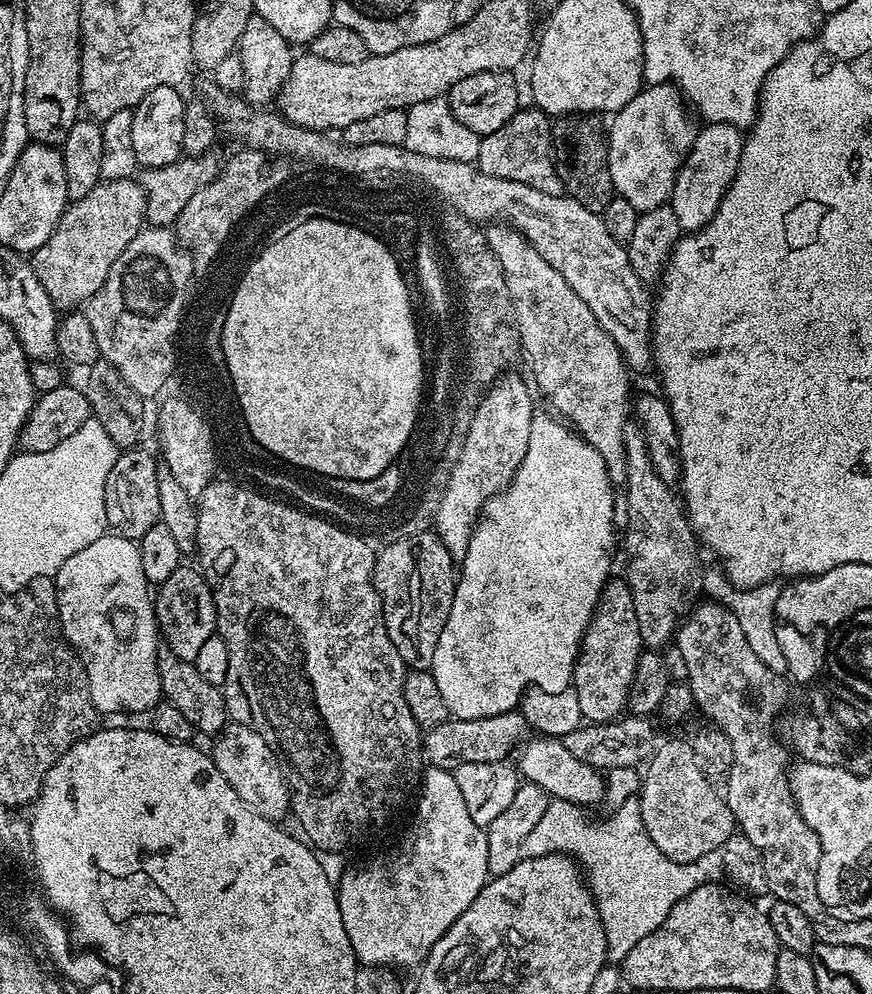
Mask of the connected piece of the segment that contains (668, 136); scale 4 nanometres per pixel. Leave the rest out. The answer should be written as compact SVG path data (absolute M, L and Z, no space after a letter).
M672 84L647 85L607 125L608 161L615 195L630 202L638 214L661 208L671 199L677 171L692 148L696 133L696 125L684 108L686 102Z

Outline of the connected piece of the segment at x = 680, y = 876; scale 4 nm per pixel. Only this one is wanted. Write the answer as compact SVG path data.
M629 798L615 805L613 812L600 821L587 820L583 807L565 800L559 801L558 807L560 820L552 824L551 851L562 852L580 865L606 934L608 960L622 962L646 934L652 934L662 924L683 896L702 883L699 867L674 862L654 846L644 829L639 799Z

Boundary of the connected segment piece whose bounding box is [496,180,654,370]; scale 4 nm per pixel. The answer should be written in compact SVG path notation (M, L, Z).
M504 180L502 182L502 210L496 214L496 222L504 222L507 221L511 227L515 228L516 231L520 232L528 239L529 242L534 246L534 250L538 250L538 254L542 254L542 258L546 258L546 262L550 262L550 266L554 266L554 270L558 270L558 274L562 274L562 278L566 278L566 282L570 282L570 290L574 290L574 294L578 294L578 298L582 298L582 302L586 302L586 306L590 306L590 311L594 313L594 318L598 318L598 326L602 326L602 330L606 330L606 334L610 334L610 338L615 342L618 346L618 350L620 351L621 356L624 358L625 365L629 369L635 370L635 368L649 368L653 367L654 361L652 359L652 342L651 342L651 334L652 334L652 314L654 311L653 305L650 303L650 296L648 300L648 292L646 289L645 281L640 280L638 278L638 274L634 270L634 266L630 266L630 258L628 257L627 247L621 241L615 240L610 234L610 230L606 230L606 226L604 225L603 215L599 212L591 212L590 210L586 210L586 206L582 206L582 202L578 202L573 198L573 196L569 196L567 194L562 196L555 196L554 194L542 194L542 190L534 190L534 186L526 186L522 182L510 182L509 180Z

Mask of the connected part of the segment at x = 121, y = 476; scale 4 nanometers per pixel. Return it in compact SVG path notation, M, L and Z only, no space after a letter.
M124 450L117 455L114 470L110 470L110 478L106 478L104 487L104 505L106 506L106 522L108 528L117 536L125 536L128 540L140 541L150 530L150 526L160 523L160 503L158 502L158 482L156 469L158 460L148 452L141 450Z

